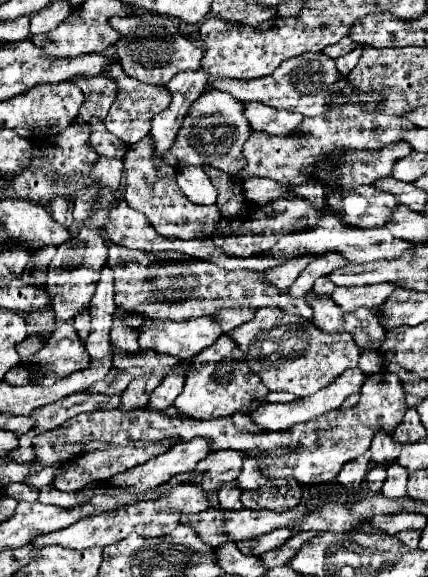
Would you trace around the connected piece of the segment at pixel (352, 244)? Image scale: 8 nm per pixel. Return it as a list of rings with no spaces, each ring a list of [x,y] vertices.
[[[320,216],[318,224],[314,228],[304,228],[304,230],[296,230],[292,234],[284,234],[280,238],[280,242],[266,252],[266,256],[278,258],[278,260],[290,260],[296,256],[318,256],[318,254],[326,254],[326,252],[340,252],[348,262],[374,262],[374,260],[398,260],[404,258],[406,250],[410,248],[412,242],[404,242],[398,240],[390,234],[388,228],[372,228],[372,230],[354,230],[344,226],[336,216]]]

